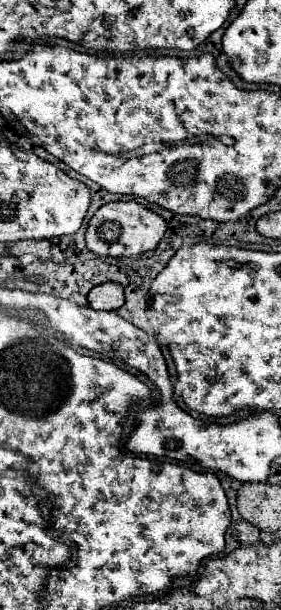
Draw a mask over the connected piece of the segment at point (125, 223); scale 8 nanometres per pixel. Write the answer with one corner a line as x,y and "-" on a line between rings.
134,199
132,201
112,201
112,203
102,205
90,219
88,229
86,229
86,245
96,255
134,257
134,255
156,249
166,229
168,229
168,223
158,213
146,209

